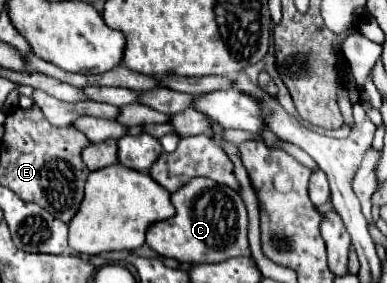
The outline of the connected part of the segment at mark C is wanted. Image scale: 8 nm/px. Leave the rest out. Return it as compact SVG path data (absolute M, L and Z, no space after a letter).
M194 177L188 183L182 185L182 189L172 193L172 205L176 209L176 215L166 219L166 221L156 221L154 225L148 227L146 231L146 243L162 257L174 257L180 263L218 263L218 261L226 261L230 257L238 257L238 255L250 255L248 249L248 215L246 215L246 207L240 199L240 195L228 187L228 185L220 185L208 177Z

